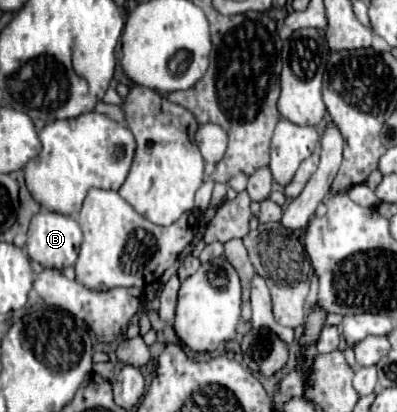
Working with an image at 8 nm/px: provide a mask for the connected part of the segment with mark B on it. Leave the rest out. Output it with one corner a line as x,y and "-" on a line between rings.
43,209
31,219
27,235
27,251
33,261
53,269
75,265
83,235
79,223
69,215

